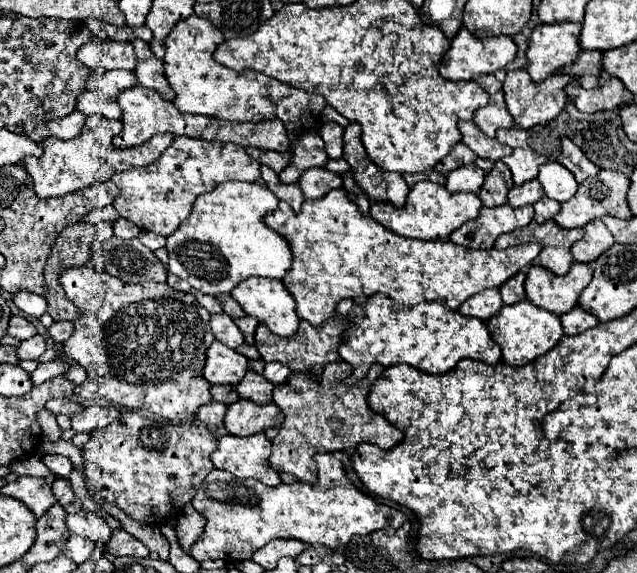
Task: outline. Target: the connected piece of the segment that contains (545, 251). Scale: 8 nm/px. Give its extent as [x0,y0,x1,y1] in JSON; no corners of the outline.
[534,219,584,275]

